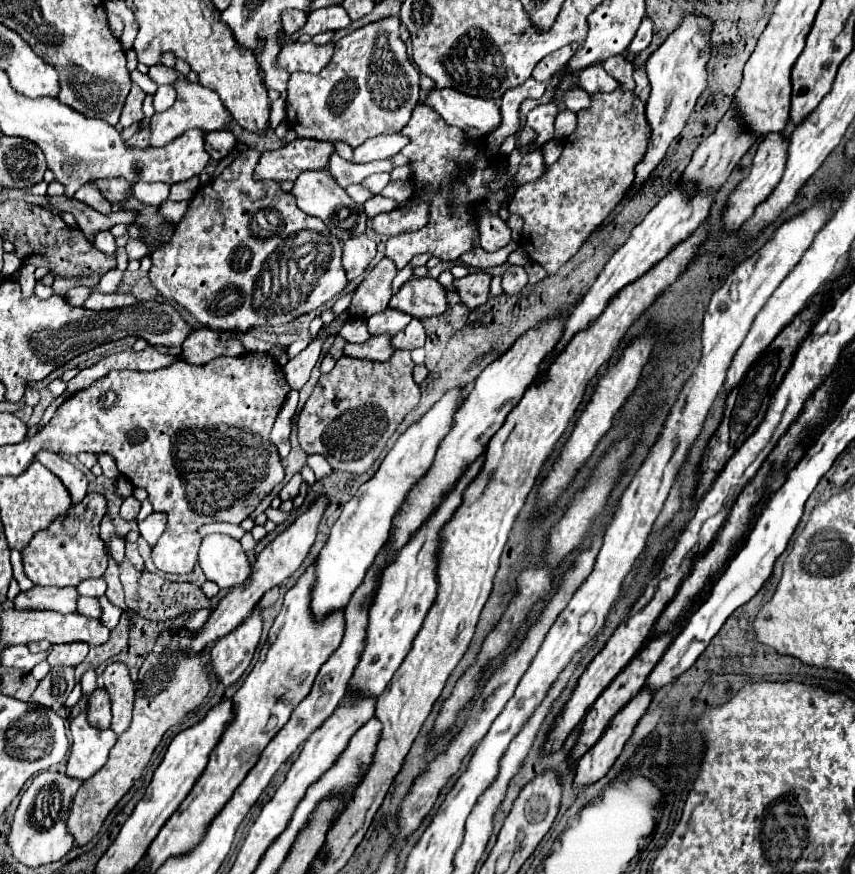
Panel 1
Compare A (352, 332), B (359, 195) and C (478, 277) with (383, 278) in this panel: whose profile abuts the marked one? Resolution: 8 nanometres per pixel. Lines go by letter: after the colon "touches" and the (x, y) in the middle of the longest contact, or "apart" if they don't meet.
A: touches (360, 316)
B: apart
C: apart

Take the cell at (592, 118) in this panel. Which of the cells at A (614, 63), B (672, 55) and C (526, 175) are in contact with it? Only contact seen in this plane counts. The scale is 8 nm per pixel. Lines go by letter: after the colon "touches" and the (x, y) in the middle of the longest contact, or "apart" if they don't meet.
A: touches (625, 91)
B: touches (636, 163)
C: touches (533, 180)

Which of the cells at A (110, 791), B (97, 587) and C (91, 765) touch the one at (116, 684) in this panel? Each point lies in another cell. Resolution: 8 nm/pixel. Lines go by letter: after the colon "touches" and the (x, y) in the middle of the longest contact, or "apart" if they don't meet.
A: touches (132, 711)
B: apart
C: touches (113, 731)

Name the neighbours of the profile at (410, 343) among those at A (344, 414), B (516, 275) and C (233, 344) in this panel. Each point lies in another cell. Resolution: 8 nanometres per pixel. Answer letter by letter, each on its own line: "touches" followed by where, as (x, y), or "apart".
A: touches (402, 349)
B: apart
C: apart

